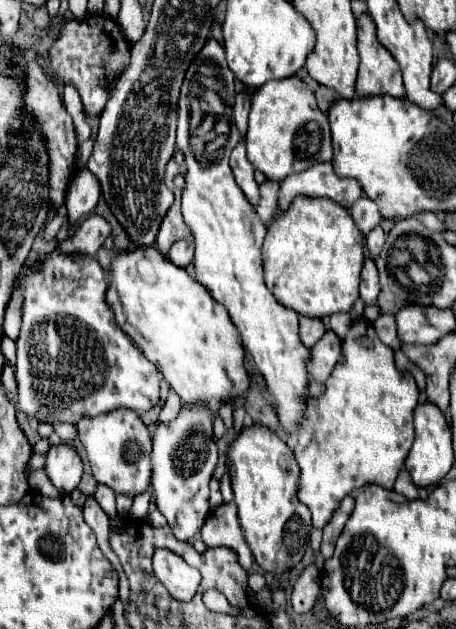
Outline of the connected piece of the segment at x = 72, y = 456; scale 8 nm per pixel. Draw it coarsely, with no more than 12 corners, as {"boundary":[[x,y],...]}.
{"boundary":[[66,443],[50,447],[46,471],[68,495],[80,483],[82,457]]}

